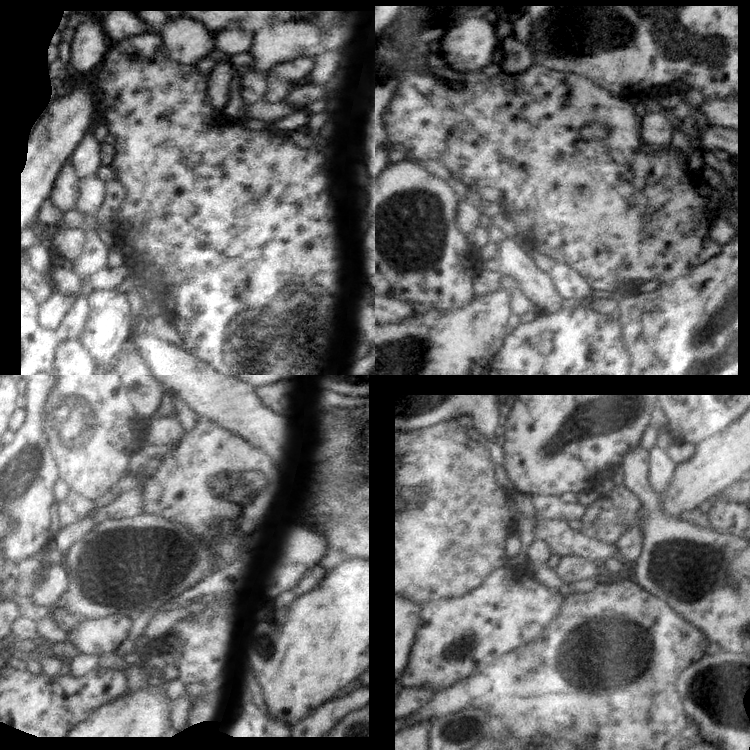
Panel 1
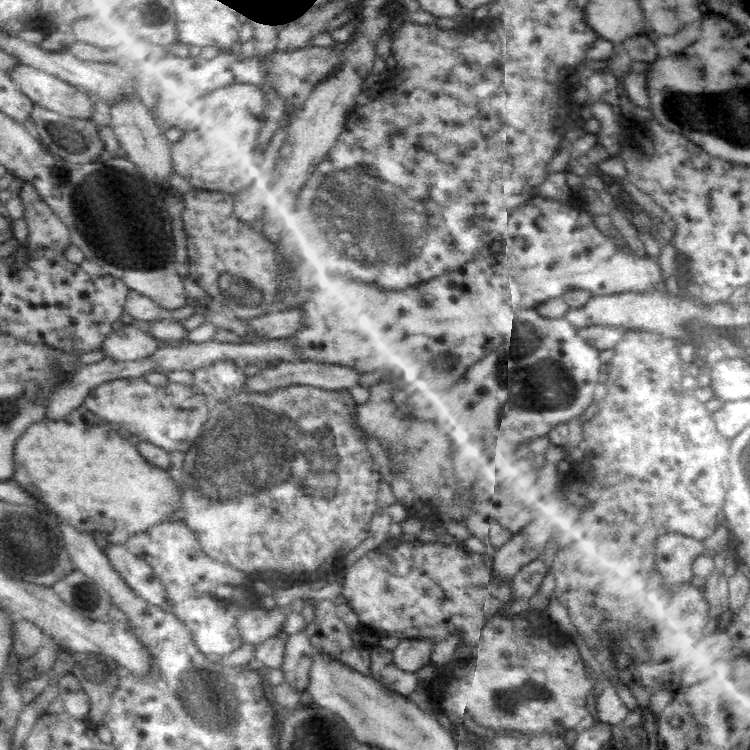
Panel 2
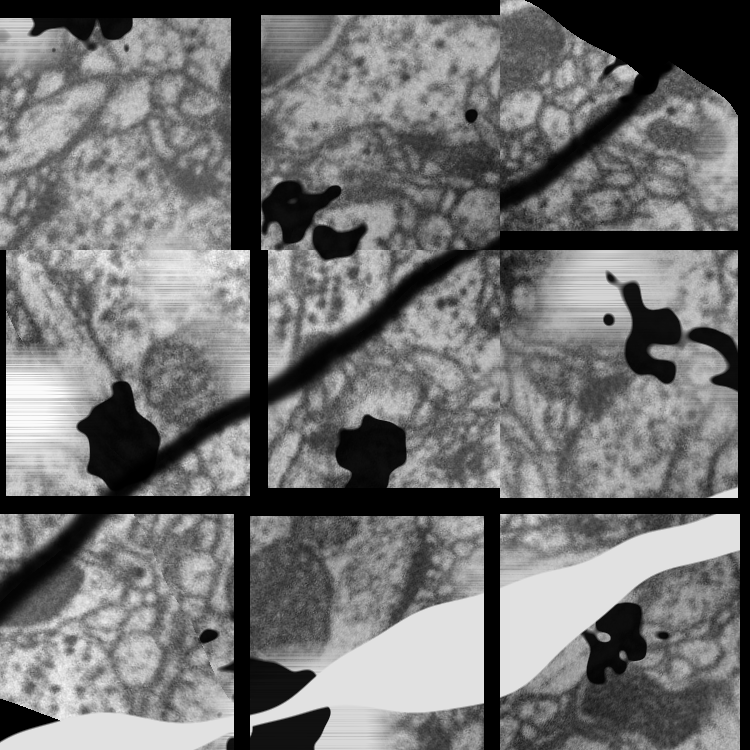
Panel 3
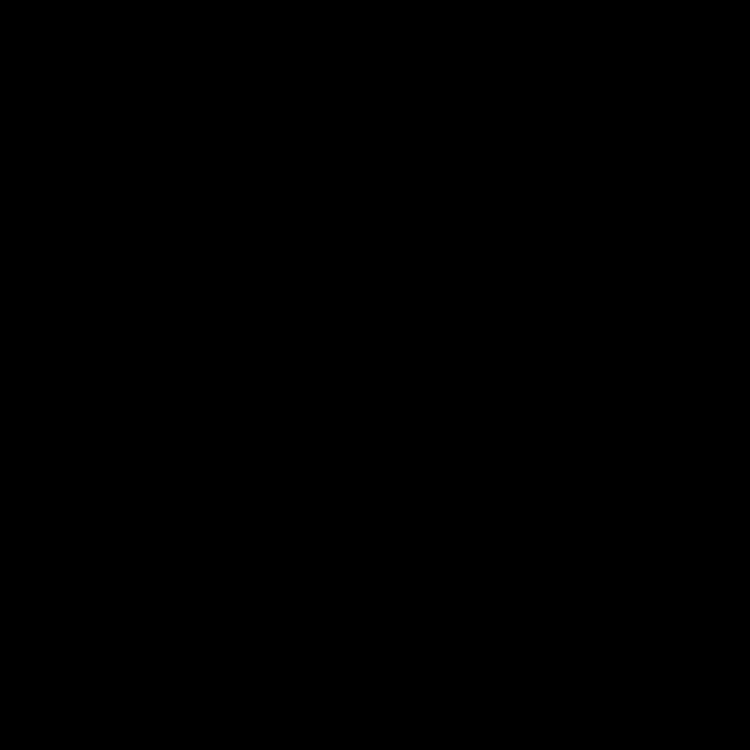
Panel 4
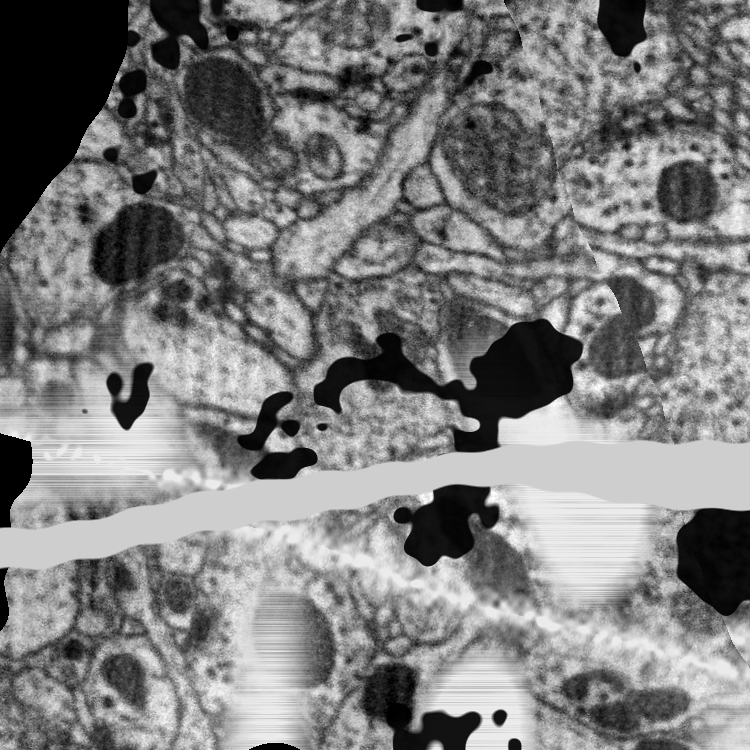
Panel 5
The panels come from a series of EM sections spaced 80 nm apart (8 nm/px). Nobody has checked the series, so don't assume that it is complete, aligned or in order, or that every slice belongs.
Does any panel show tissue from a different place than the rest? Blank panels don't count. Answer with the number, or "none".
none

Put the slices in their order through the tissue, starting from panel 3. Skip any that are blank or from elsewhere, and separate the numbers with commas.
3, 2, 1, 5

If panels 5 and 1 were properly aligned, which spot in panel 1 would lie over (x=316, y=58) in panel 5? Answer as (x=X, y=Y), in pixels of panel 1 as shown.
(x=98, y=469)

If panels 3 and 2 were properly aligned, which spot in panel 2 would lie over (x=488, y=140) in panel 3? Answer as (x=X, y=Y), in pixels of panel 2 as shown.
(x=719, y=331)

